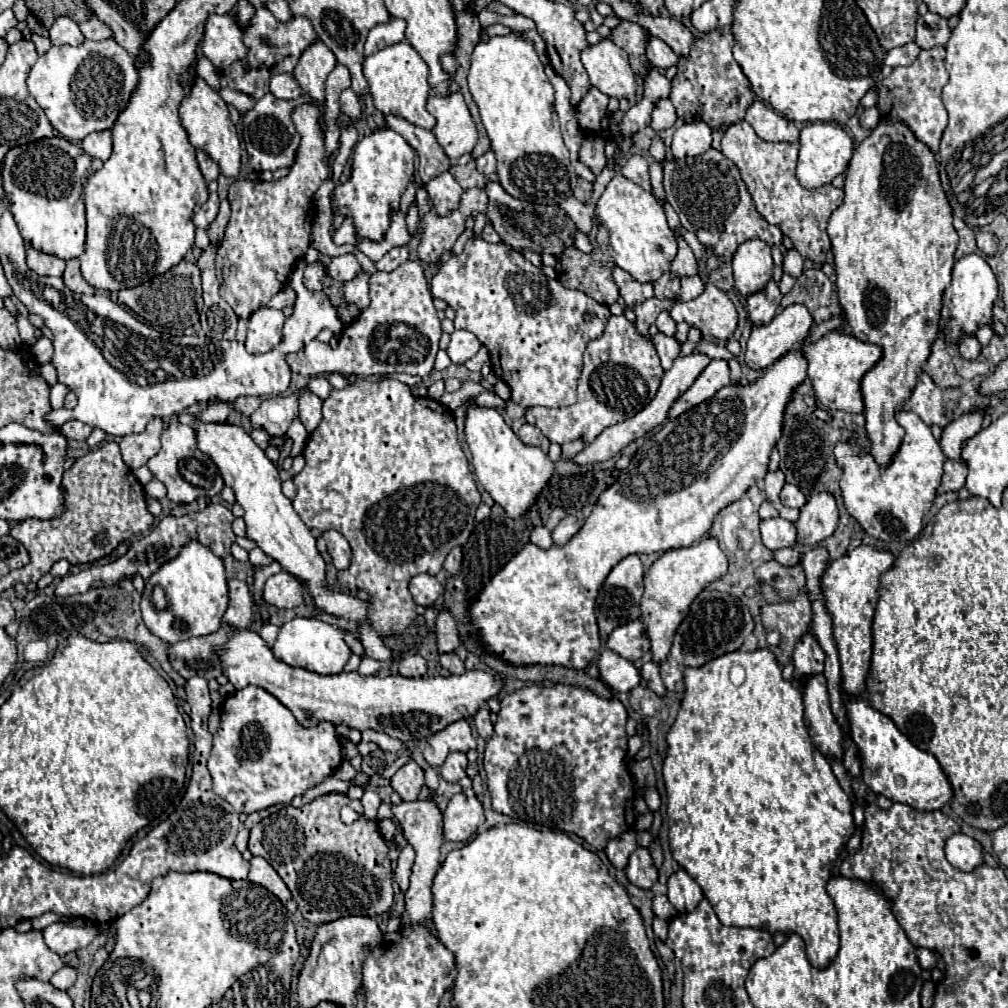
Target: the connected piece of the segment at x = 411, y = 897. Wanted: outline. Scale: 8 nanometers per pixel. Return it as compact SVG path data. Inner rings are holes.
M434 796L426 798L426 800L418 800L418 802L402 802L400 806L394 806L394 816L400 820L406 840L414 846L416 850L416 862L412 866L412 876L410 876L410 888L404 894L406 900L406 910L402 914L402 926L410 926L410 924L422 924L428 922L428 926L432 928L432 880L434 874L440 866L440 846L444 842L442 838L442 810L436 804Z

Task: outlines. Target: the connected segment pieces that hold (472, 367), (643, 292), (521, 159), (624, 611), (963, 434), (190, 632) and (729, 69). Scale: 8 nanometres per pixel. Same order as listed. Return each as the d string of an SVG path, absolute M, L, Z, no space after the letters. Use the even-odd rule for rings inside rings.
M482 346L480 348L480 352L474 356L474 358L470 358L464 366L470 370L470 372L480 372L480 368L482 368L482 364L488 360L488 350Z
M618 266L612 268L612 278L614 278L614 282L618 284L620 296L624 298L624 302L626 302L628 308L634 306L634 304L638 304L638 302L642 302L642 300L646 300L646 298L652 298L652 296L654 296L650 284L640 284L640 282L636 282L628 272L624 272L624 270L618 268Z
M516 32L508 36L492 36L488 42L480 42L472 52L472 64L468 72L470 94L480 110L482 124L490 138L490 150L496 154L496 176L502 188L518 198L542 204L562 204L572 196L572 186L576 184L574 168L570 166L568 148L564 146L558 114L554 110L554 88L544 74L544 64L538 60L534 46Z
M632 554L632 556L626 556L624 560L620 560L612 568L608 578L604 580L604 584L598 592L598 598L596 598L596 618L598 618L598 628L600 628L602 638L606 638L616 626L638 620L638 616L640 616L638 604L642 598L642 576L644 576L642 562L636 554Z
M976 408L972 412L962 414L960 418L952 420L942 430L942 438L938 440L938 444L940 444L940 448L942 448L946 458L950 458L950 460L958 460L960 458L962 440L968 440L970 436L974 436L982 428L984 416L986 416L986 408Z
M192 540L174 560L170 560L170 564L164 564L158 568L158 572L154 572L154 576L146 580L140 604L146 628L166 644L176 644L186 638L218 632L226 606L228 588L224 564L196 540Z
M714 28L700 38L694 38L688 56L678 58L678 72L672 78L670 100L676 108L678 118L686 124L706 122L712 130L720 130L722 126L734 126L744 120L746 110L754 102L754 94L748 78L732 56L732 46L736 38L732 32L724 28Z

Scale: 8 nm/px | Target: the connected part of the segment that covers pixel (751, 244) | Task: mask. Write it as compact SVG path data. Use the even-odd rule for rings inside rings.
M748 240L746 244L740 244L738 252L734 254L732 268L734 286L744 298L764 290L772 280L774 270L770 246L762 244L762 240Z

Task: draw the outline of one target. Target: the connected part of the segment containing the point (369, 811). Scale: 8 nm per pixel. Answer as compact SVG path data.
M366 790L364 792L364 796L362 796L362 806L364 806L364 814L368 816L368 818L372 818L372 820L376 820L376 810L378 810L378 804L380 804L380 800L378 800L378 794L374 792L374 790Z

